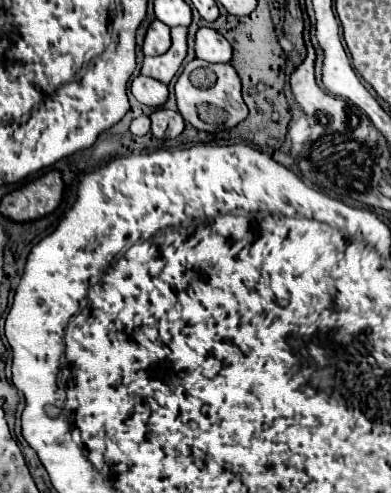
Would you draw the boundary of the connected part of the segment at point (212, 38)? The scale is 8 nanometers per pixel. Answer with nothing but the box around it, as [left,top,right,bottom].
[195,27,231,63]

